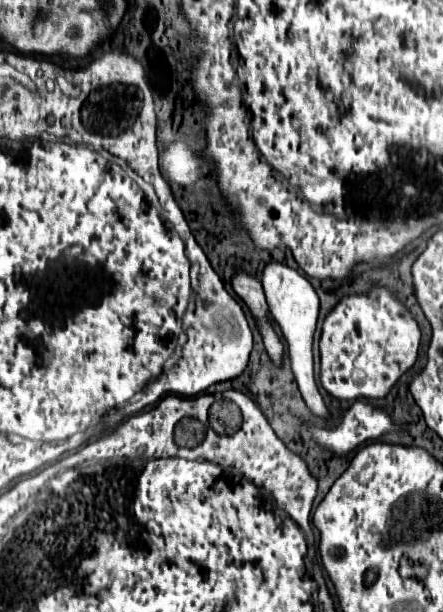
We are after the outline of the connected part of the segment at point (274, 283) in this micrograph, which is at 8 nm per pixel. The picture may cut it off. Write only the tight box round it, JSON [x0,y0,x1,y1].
[263,262,329,420]

